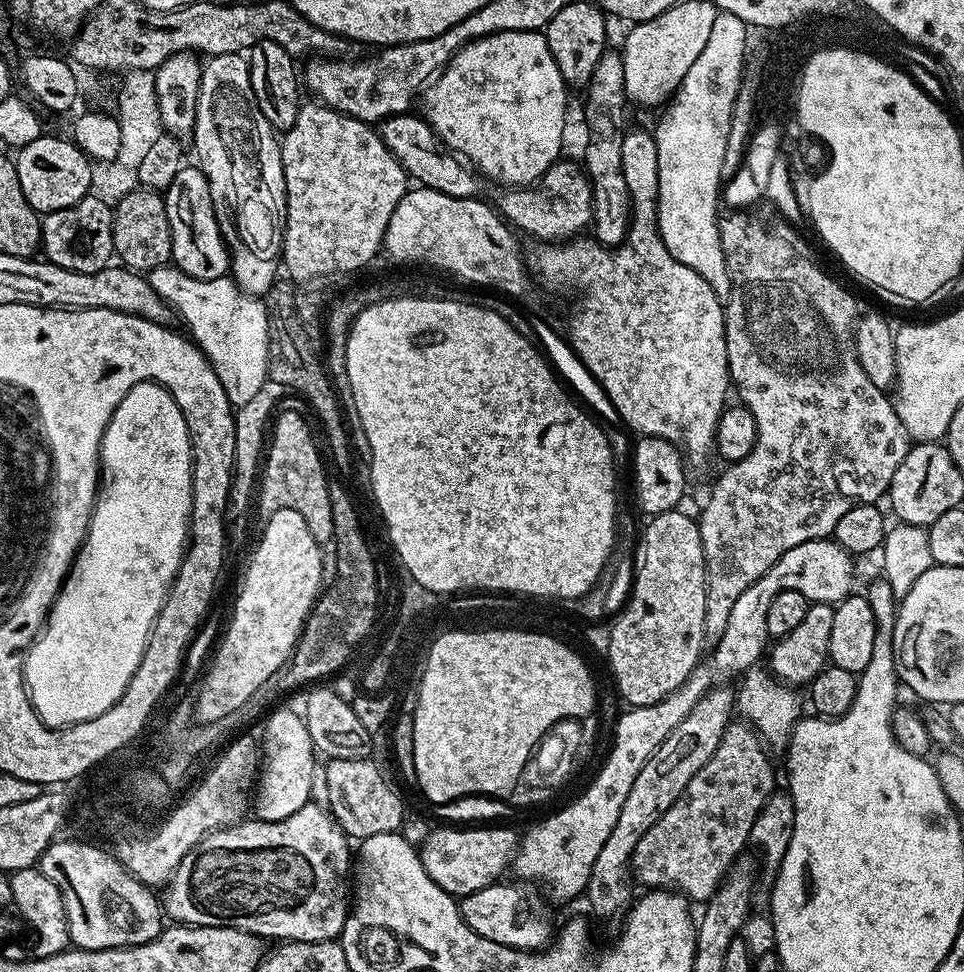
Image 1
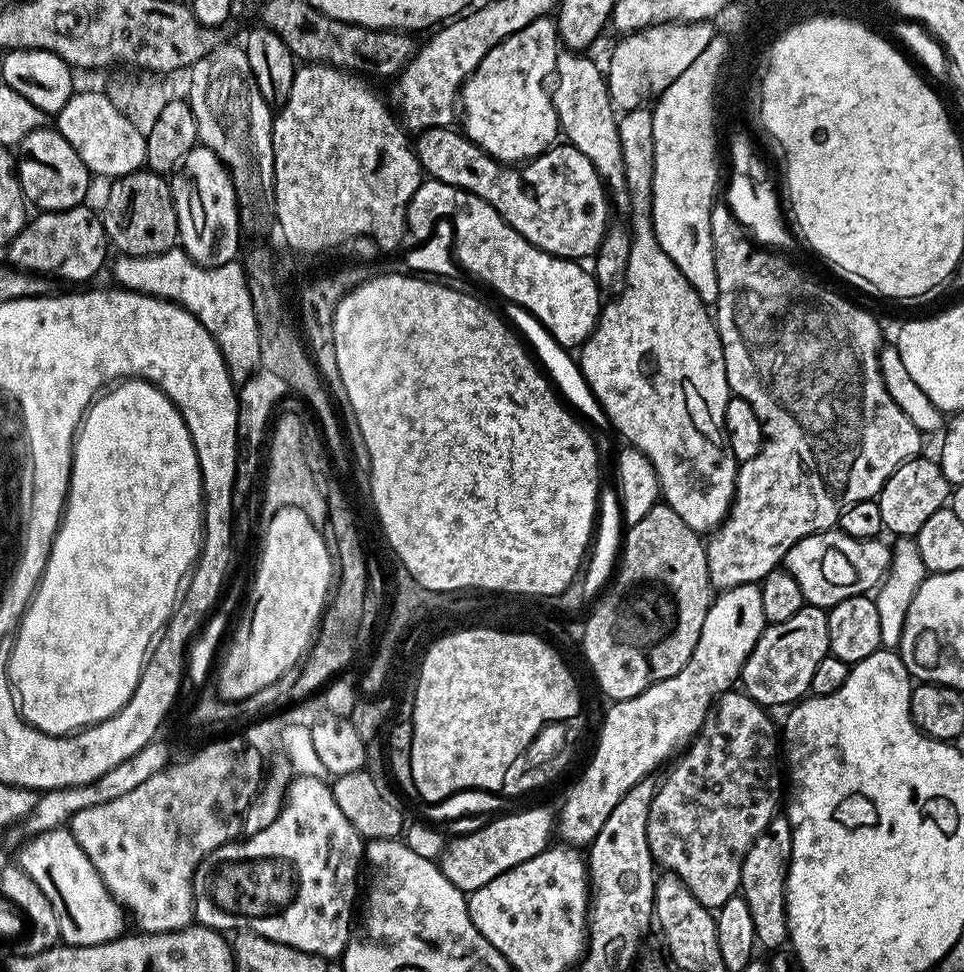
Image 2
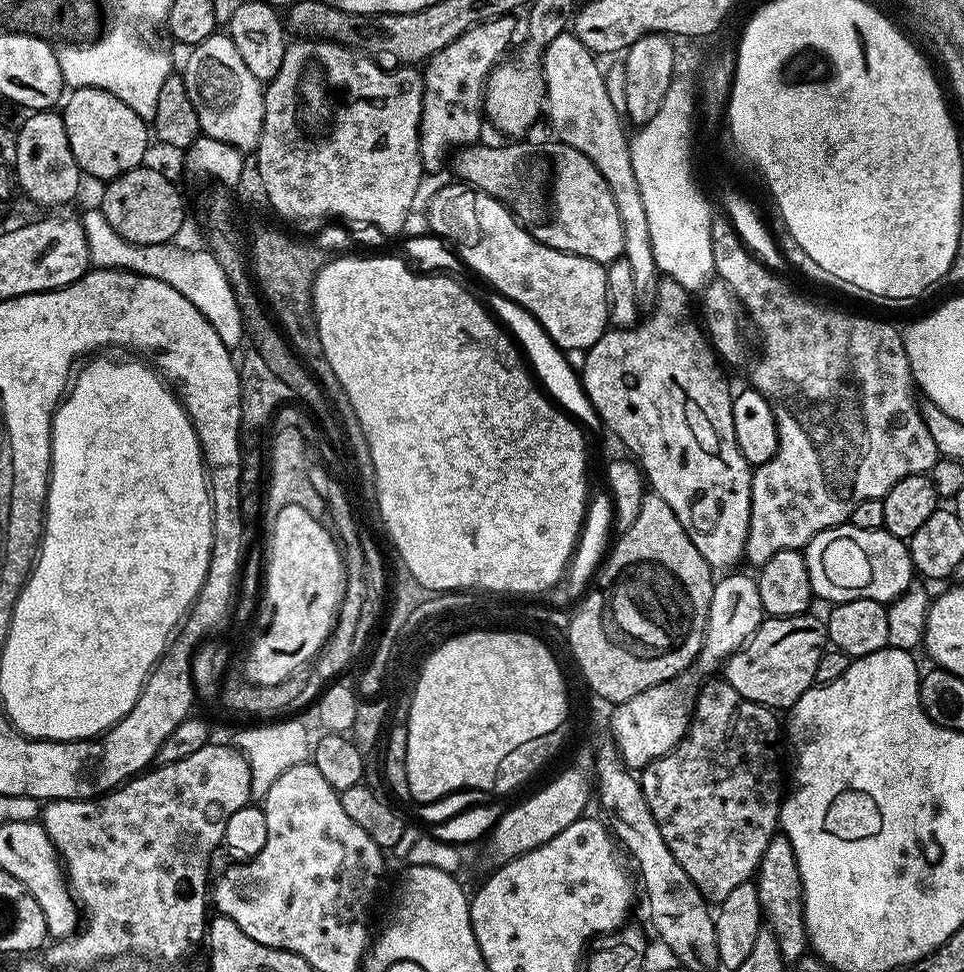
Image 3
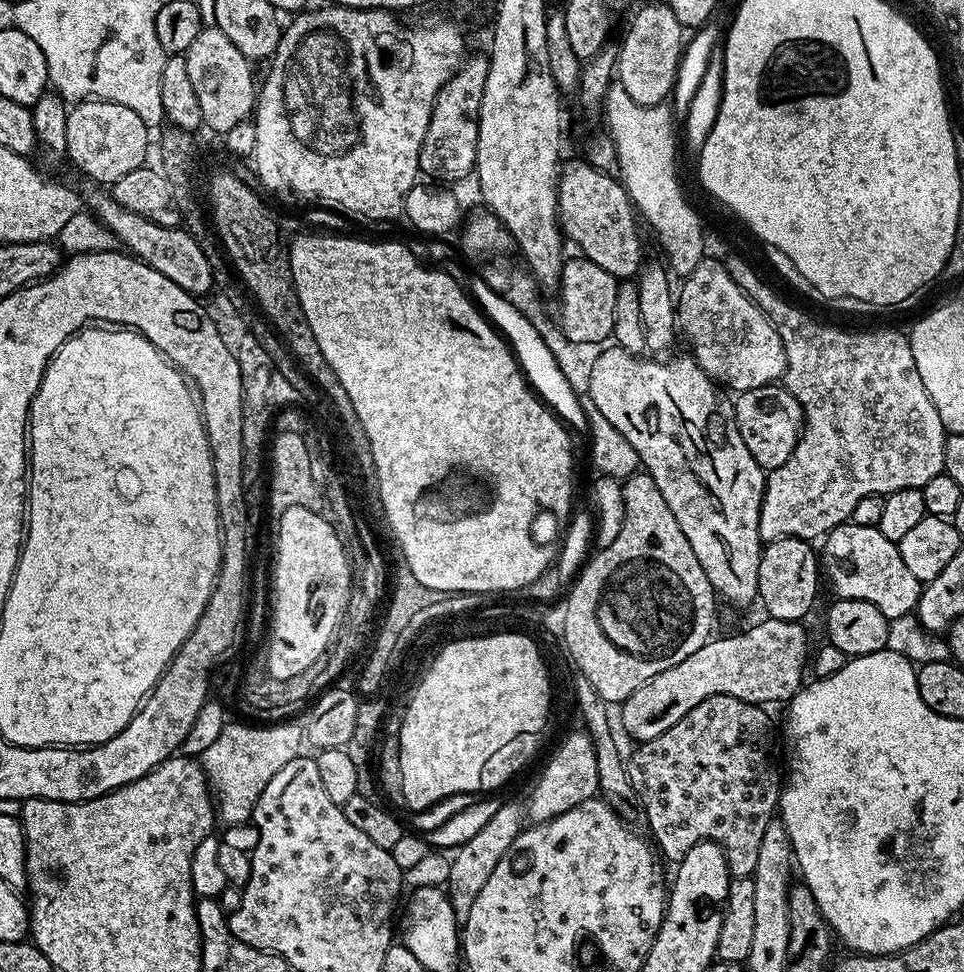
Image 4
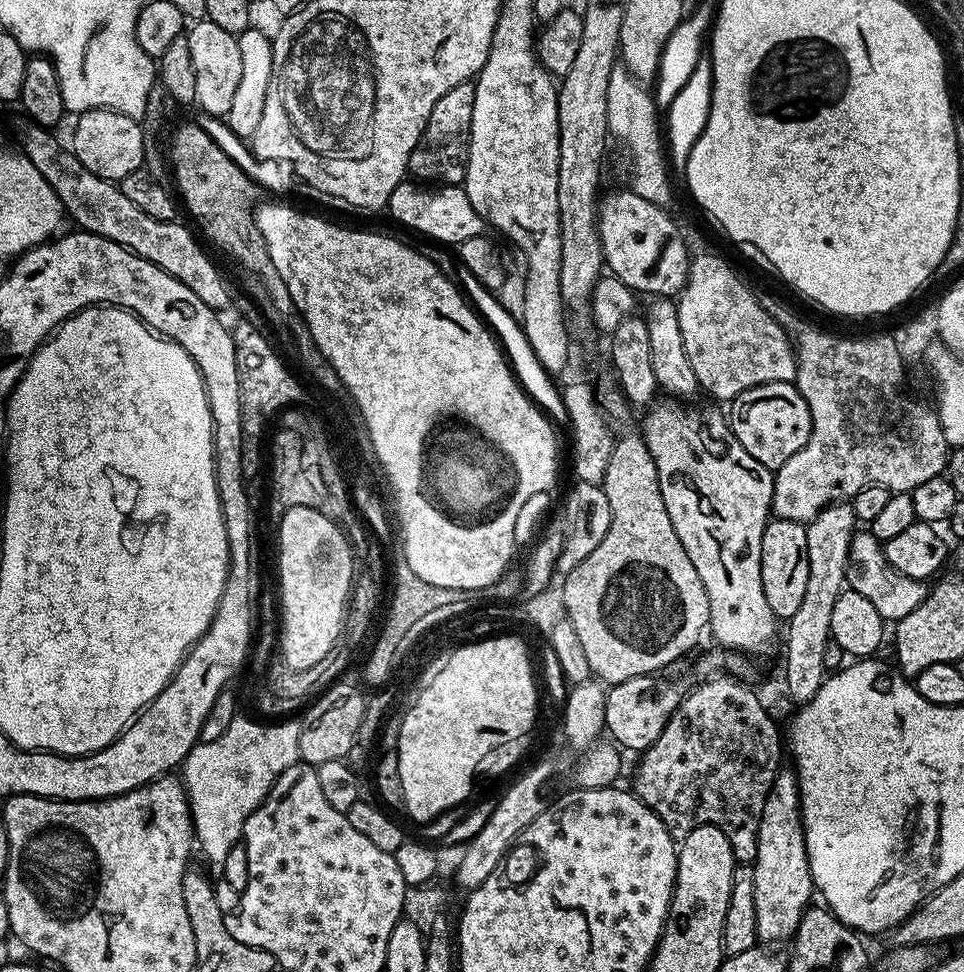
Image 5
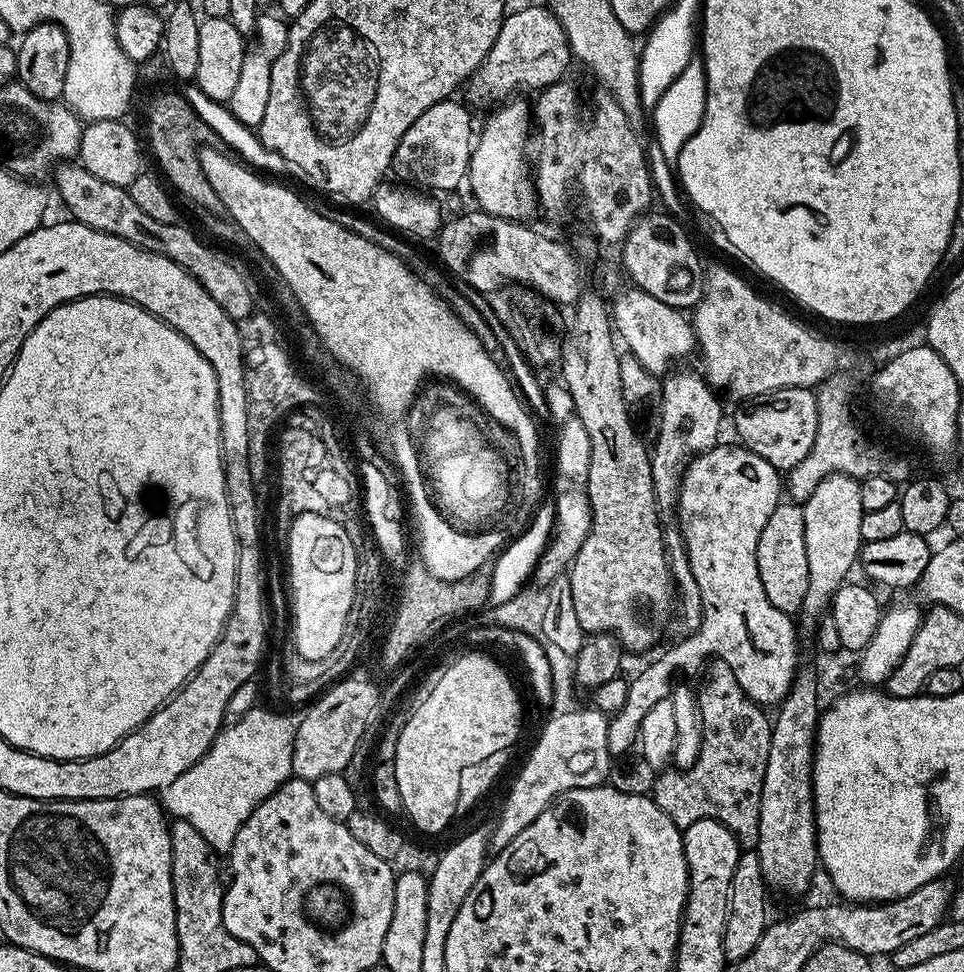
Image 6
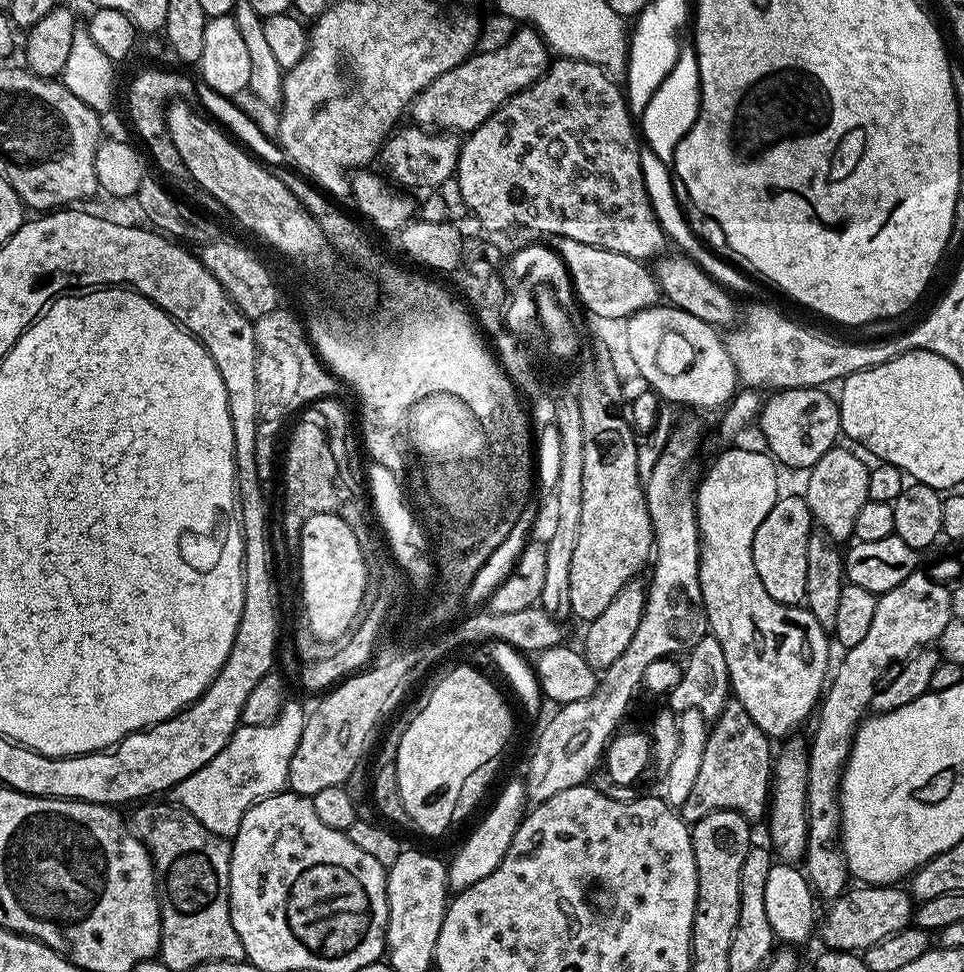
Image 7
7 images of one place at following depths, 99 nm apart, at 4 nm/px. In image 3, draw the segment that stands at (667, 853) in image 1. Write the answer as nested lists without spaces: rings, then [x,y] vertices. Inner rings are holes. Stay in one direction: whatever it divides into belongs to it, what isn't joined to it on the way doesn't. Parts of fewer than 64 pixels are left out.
[[[723,678],[702,685],[696,700],[690,712],[688,735],[673,752],[646,765],[638,779],[670,853],[695,882],[704,899],[718,902],[730,890],[755,877],[766,846],[777,835],[782,791],[780,752],[776,743],[782,740],[782,724],[776,721],[777,713],[773,709],[748,701]]]

